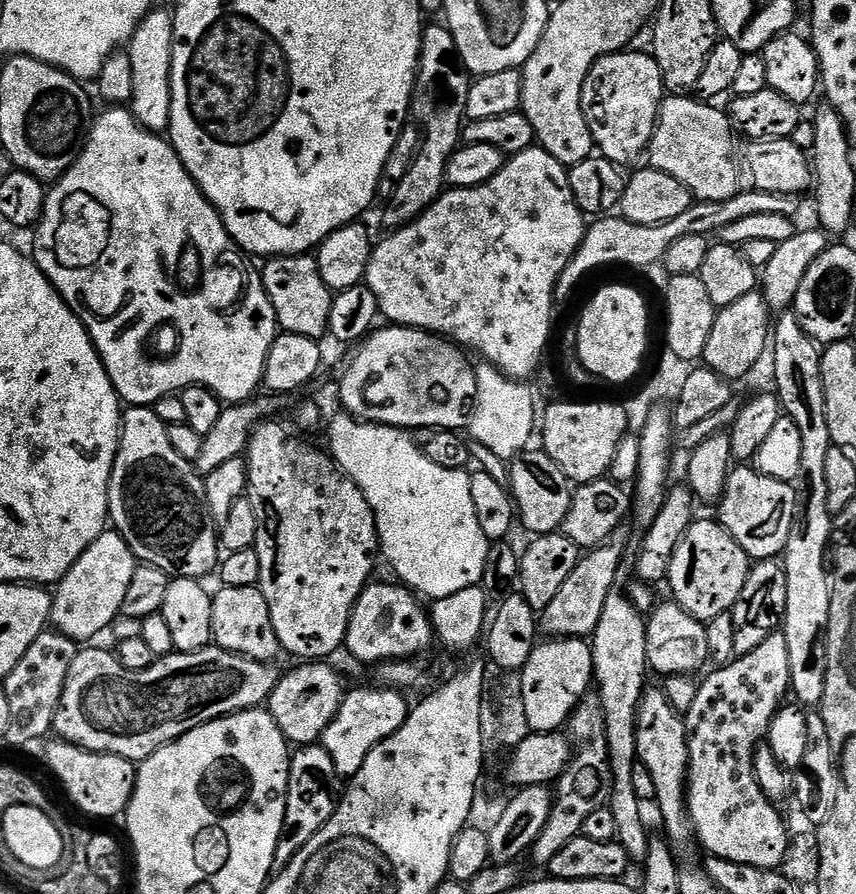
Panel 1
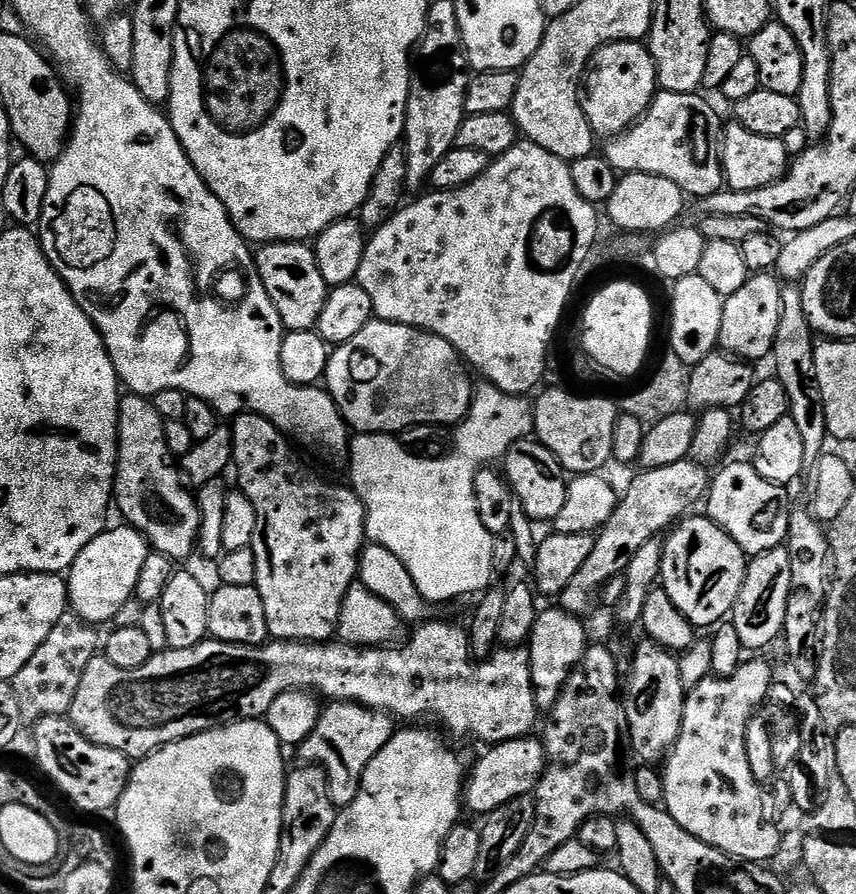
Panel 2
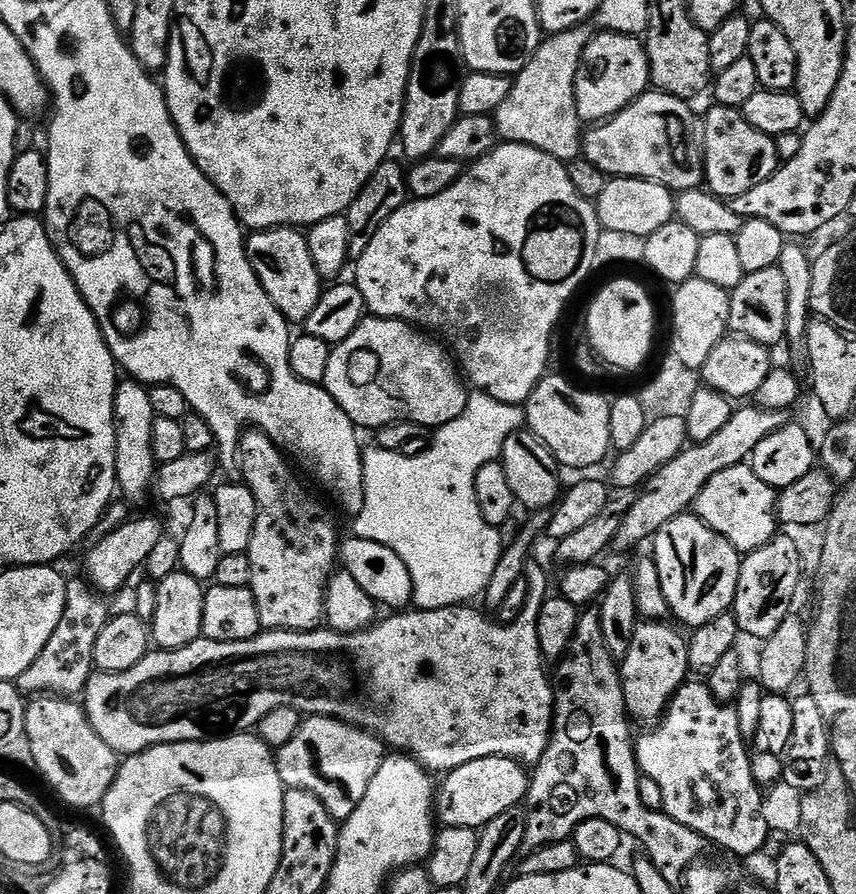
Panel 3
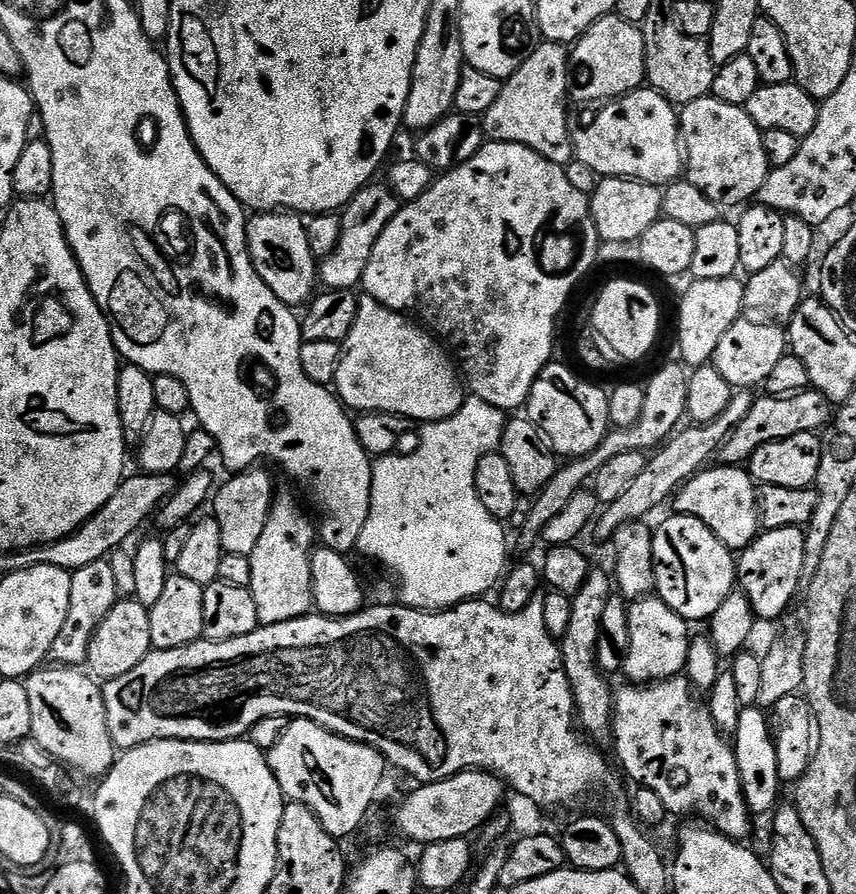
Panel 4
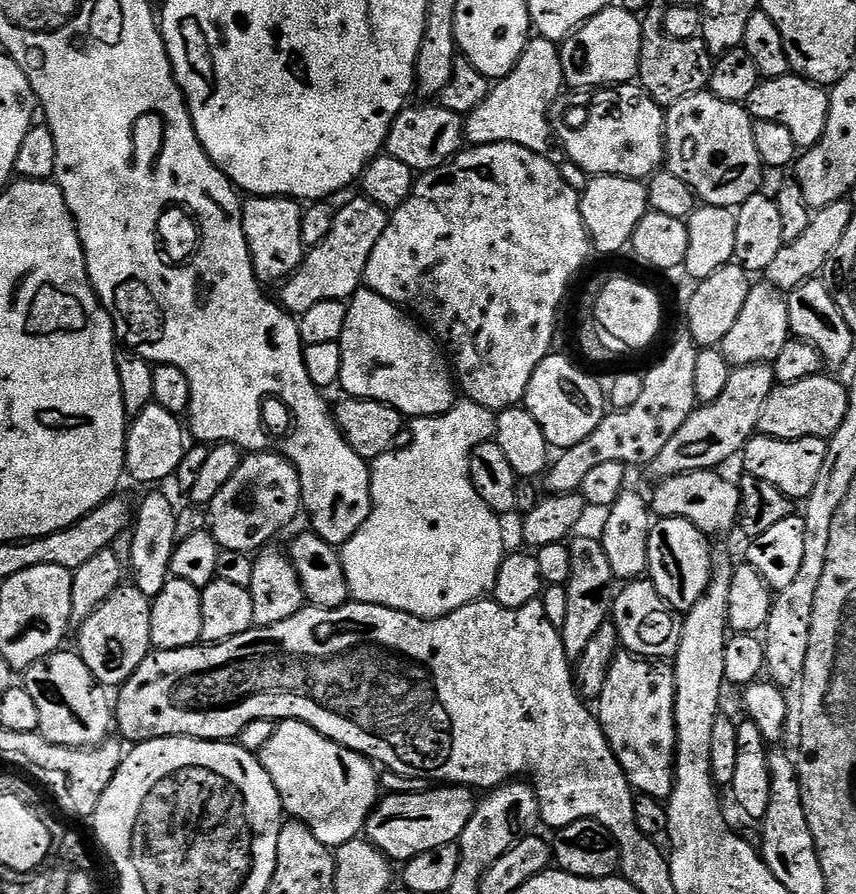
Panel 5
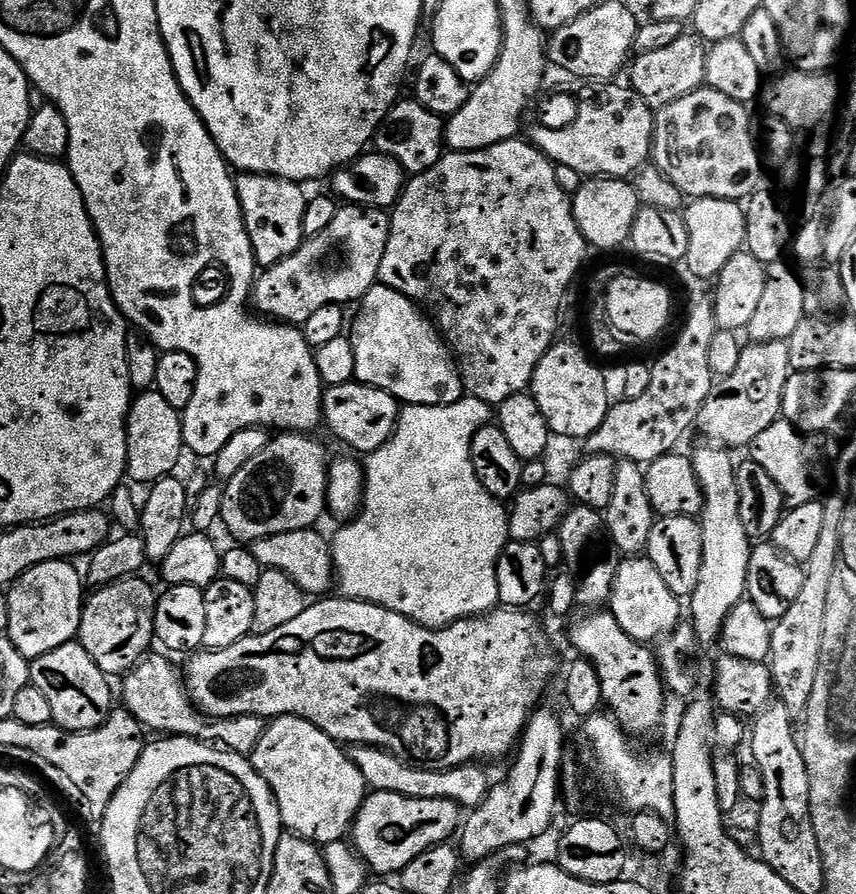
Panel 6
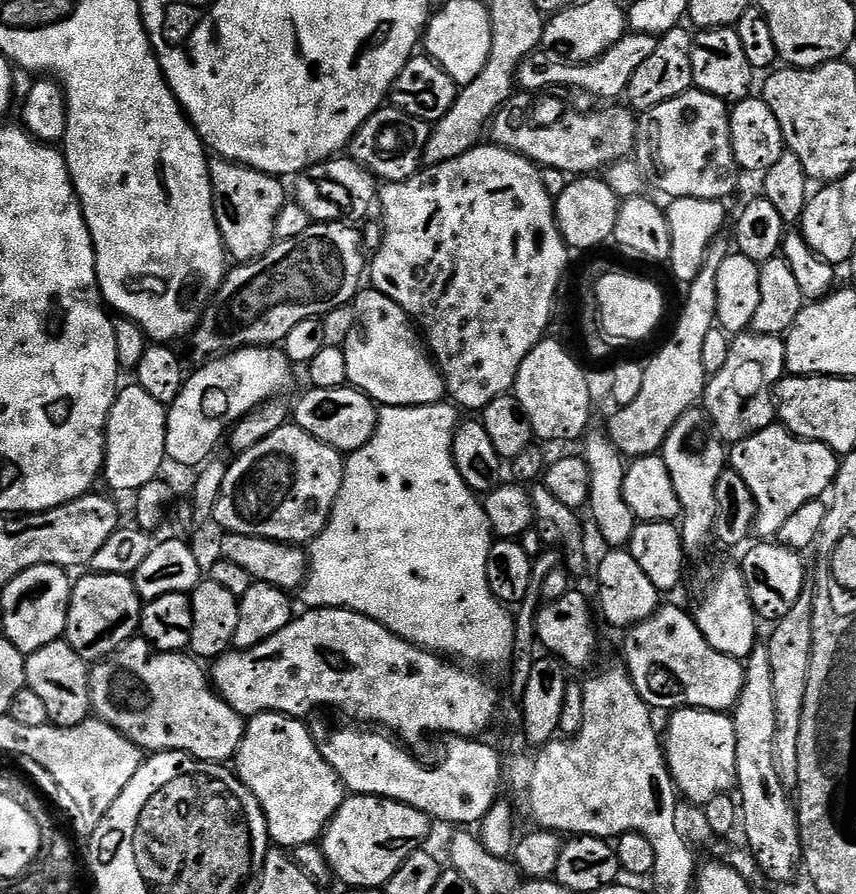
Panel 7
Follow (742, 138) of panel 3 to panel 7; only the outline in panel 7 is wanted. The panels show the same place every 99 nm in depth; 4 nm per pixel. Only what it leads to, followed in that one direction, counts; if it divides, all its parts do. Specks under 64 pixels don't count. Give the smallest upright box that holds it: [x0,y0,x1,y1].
[642,90,742,199]

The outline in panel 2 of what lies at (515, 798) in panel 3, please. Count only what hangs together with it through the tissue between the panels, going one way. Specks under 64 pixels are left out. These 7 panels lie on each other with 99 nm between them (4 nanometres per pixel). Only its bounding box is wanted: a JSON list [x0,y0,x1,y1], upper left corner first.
[463,735,546,814]

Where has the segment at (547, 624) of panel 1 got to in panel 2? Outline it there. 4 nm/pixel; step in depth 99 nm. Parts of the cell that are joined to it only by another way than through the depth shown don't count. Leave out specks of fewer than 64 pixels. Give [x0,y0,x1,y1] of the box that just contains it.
[558,458,710,618]

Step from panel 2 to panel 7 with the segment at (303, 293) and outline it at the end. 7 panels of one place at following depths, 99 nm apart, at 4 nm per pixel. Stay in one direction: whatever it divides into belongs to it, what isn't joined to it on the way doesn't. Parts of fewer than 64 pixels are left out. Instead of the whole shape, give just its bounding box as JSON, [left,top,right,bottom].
[210,159,286,262]

